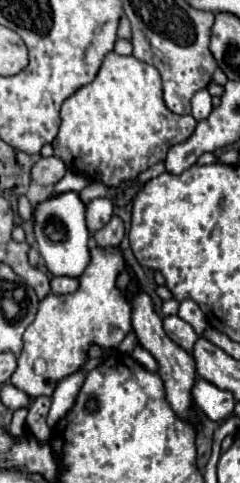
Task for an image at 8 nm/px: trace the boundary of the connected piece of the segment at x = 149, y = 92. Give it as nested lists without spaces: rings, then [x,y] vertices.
[[[110,51],[102,65],[98,75],[92,83],[78,89],[74,95],[70,95],[60,109],[60,131],[56,139],[52,141],[54,155],[60,157],[68,169],[74,169],[78,173],[84,173],[90,179],[102,181],[106,185],[120,185],[124,179],[134,179],[148,167],[152,167],[156,161],[164,161],[166,153],[172,145],[186,141],[194,127],[196,119],[192,115],[174,115],[162,99],[162,81],[156,67],[138,61],[136,57],[128,55],[122,57],[114,51]]]

